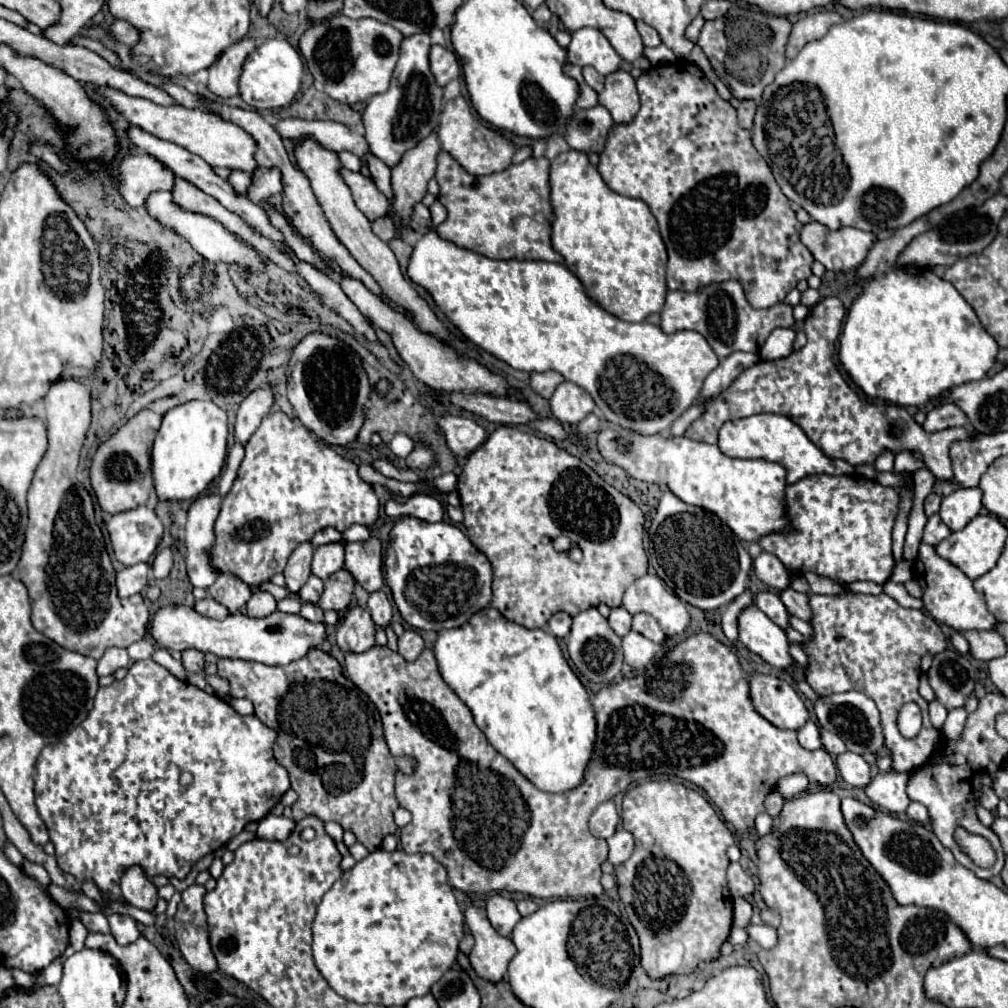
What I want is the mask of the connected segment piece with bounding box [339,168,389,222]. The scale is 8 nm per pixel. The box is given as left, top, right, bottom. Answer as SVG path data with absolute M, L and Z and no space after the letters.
M341 168L339 174L343 176L345 184L349 186L357 208L367 216L369 222L373 222L389 212L387 198L377 190L377 186L371 178L363 176L359 172L347 172L347 168Z

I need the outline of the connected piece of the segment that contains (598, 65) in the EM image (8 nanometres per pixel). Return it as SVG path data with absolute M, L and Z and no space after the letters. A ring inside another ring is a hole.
M595 28L575 30L567 50L571 64L593 66L601 76L619 70L621 64L621 56L615 52L611 42Z

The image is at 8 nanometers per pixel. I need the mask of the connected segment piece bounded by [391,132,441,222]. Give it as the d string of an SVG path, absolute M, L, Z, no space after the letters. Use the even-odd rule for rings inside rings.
M437 132L423 138L415 148L407 150L401 162L391 170L391 184L395 192L395 214L409 222L411 210L415 202L421 202L427 192L427 182L435 174L435 160L441 146L437 140Z

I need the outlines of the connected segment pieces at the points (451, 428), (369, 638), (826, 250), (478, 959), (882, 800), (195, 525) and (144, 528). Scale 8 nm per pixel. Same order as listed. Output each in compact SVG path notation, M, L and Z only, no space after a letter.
M447 414L447 416L441 416L441 418L435 418L435 424L439 426L439 430L441 430L441 434L447 442L447 448L451 450L451 454L457 460L469 456L487 438L485 428L479 426L475 420L465 418L465 416Z
M353 606L337 630L337 646L343 652L365 652L375 646L375 624L365 608Z
M809 222L803 226L801 242L827 270L845 272L857 268L867 258L877 238L871 232L849 226L833 232L819 222Z
M469 906L465 910L465 922L475 938L475 946L469 952L473 970L489 982L503 980L503 976L507 974L509 960L517 954L515 944L493 930L485 908Z
M909 772L879 774L865 788L867 796L875 804L887 808L889 812L905 814L907 806L911 802L909 796L907 796L907 778L909 778L909 775Z
M219 494L199 496L187 516L185 548L187 548L187 576L195 588L207 590L219 576L211 564L211 550L215 544L213 524L219 516Z
M147 506L113 514L107 530L115 558L125 566L147 562L163 538L163 524Z

